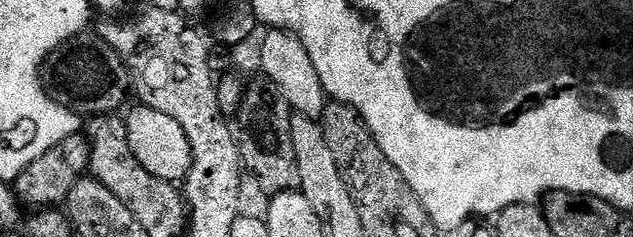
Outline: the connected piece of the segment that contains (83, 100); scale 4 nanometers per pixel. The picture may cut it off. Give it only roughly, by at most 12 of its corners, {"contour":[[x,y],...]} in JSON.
{"contour":[[94,32],[51,52],[46,93],[79,116],[110,116],[130,71]]}

